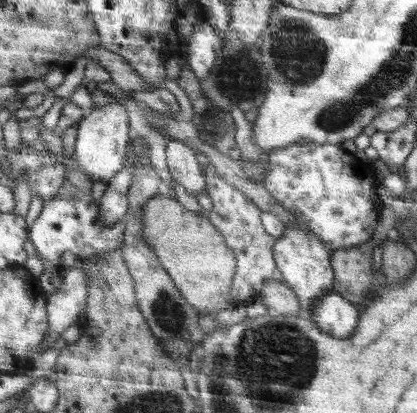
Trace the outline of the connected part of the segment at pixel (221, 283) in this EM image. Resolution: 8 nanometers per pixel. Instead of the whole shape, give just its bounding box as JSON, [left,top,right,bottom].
[145,192,237,314]

